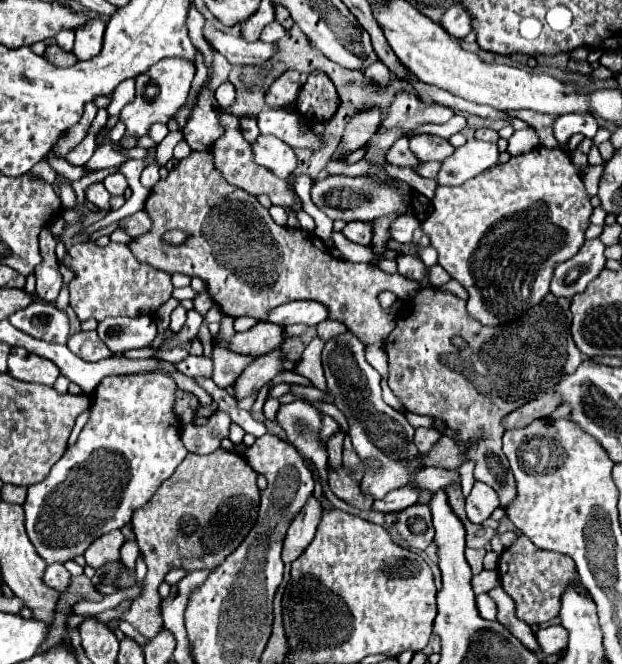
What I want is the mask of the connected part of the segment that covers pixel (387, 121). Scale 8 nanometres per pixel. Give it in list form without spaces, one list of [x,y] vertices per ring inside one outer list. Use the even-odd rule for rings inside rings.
[[[405,95],[405,107],[393,105],[391,111],[385,115],[381,127],[377,129],[377,135],[373,135],[373,143],[365,155],[367,161],[373,163],[385,163],[385,151],[391,147],[391,143],[399,137],[405,137],[405,131],[415,129],[423,123],[447,123],[453,117],[453,109],[437,105],[437,103],[423,103],[417,97]]]

